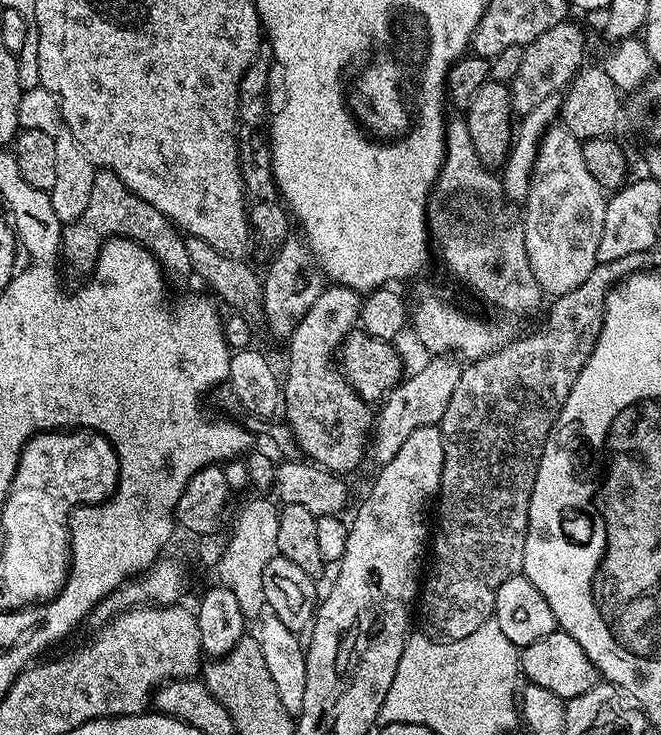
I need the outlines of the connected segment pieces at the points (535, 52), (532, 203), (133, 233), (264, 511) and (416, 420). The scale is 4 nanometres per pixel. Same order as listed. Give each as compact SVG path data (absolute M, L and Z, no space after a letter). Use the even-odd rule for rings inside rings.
M573 22L550 26L546 34L538 34L534 42L525 44L522 54L522 66L510 82L510 103L513 113L523 114L534 110L538 102L563 93L571 84L573 76L580 71L584 60L584 36Z
M553 126L540 143L540 153L532 168L532 185L523 205L524 241L530 270L538 278L541 293L555 298L582 286L595 270L602 222L608 205L604 189L594 182L582 158L584 145L570 130Z
M100 170L94 178L94 186L90 190L90 202L86 210L82 210L82 218L78 218L63 229L63 263L68 263L68 268L74 275L84 276L80 278L91 277L96 271L96 259L100 256L102 246L113 238L132 240L150 250L169 277L189 275L192 272L190 254L186 250L185 237L180 229L166 214L162 214L162 210L156 210L154 206L150 206L150 202L130 191L126 182L118 178L118 174Z
M256 498L252 500L236 516L236 525L232 528L232 537L228 545L223 545L220 559L214 565L214 571L220 575L219 587L230 590L242 606L242 614L245 618L259 618L266 612L266 590L262 587L262 573L266 571L266 565L270 558L278 555L278 518L280 508L268 501L268 498Z
M436 354L413 374L412 377L401 379L400 383L384 397L374 416L374 439L370 444L370 456L383 466L402 450L402 442L414 434L422 426L439 425L442 414L446 414L446 405L454 395L454 386L458 386L458 378L462 371L459 359L448 354Z

